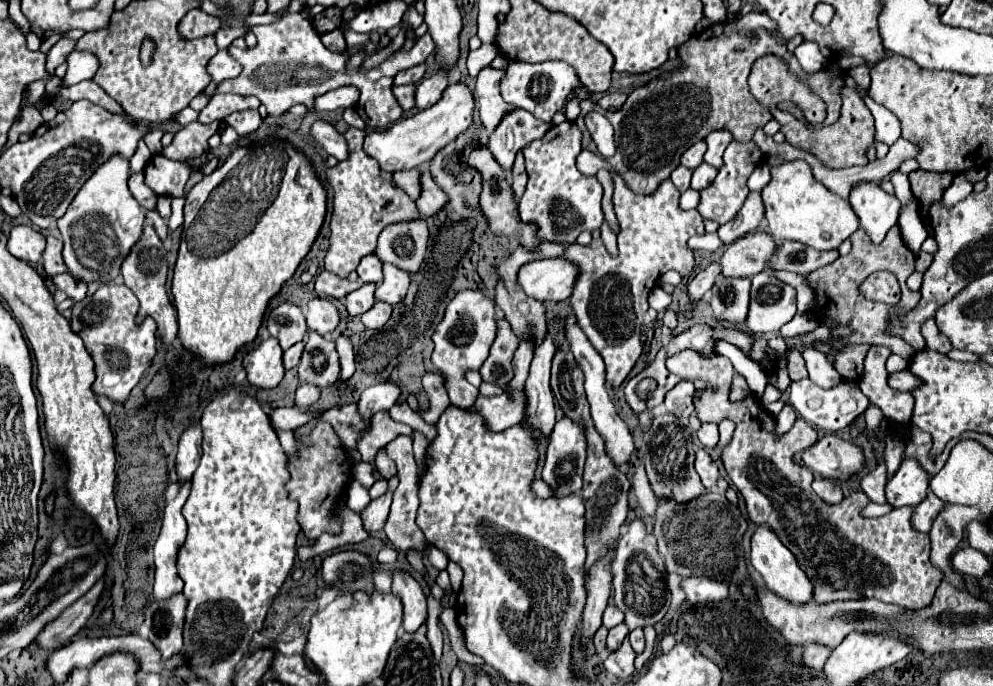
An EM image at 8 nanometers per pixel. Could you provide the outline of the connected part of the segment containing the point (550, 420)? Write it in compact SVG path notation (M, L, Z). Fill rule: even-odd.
M546 333L542 343L536 347L530 375L526 379L526 397L528 397L528 409L526 409L526 423L532 427L540 427L544 435L550 435L556 423L554 417L554 395L550 389L550 365L552 357L556 353L554 339Z

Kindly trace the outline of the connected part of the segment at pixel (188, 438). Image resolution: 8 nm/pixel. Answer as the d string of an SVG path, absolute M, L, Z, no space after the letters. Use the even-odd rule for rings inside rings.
M200 425L188 427L178 445L178 457L176 457L176 469L180 475L180 485L192 477L192 473L198 469L200 463L200 441L202 441L202 429Z

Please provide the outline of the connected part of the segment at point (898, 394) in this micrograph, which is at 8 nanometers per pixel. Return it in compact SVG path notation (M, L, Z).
M872 347L864 361L866 373L864 381L860 381L862 393L870 399L870 403L878 405L886 419L897 423L908 423L914 409L914 397L904 391L894 391L886 383L886 359L892 355L888 347Z

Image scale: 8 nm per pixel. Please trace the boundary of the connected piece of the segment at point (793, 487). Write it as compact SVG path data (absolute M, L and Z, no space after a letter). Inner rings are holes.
M686 349L672 355L666 365L684 379L704 377L714 385L714 391L696 391L696 415L700 421L718 423L720 419L732 419L736 423L734 437L720 455L726 473L742 493L750 521L770 527L794 553L804 573L808 573L816 587L816 603L874 597L904 609L922 609L930 605L938 585L944 581L944 573L930 563L930 537L912 531L912 507L894 509L876 519L864 519L860 511L870 499L862 491L848 495L838 505L828 505L812 489L812 471L794 463L794 453L818 441L816 431L806 421L798 417L790 433L776 437L774 417L764 413L754 397L742 403L730 403L728 393L734 367L730 359L722 355L700 357L700 353Z

